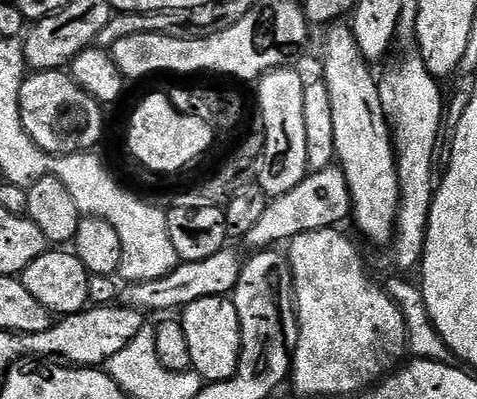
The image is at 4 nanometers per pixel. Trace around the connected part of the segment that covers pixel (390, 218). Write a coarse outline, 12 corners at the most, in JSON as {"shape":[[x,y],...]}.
{"shape":[[332,25],[322,82],[351,218],[396,234],[400,178],[380,84]]}

